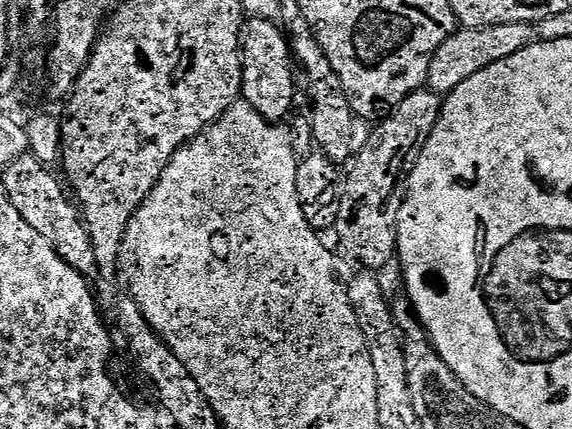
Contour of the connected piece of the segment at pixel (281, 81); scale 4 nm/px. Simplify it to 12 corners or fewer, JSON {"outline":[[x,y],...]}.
{"outline":[[248,18],[237,50],[242,98],[268,123],[295,103],[284,28]]}

